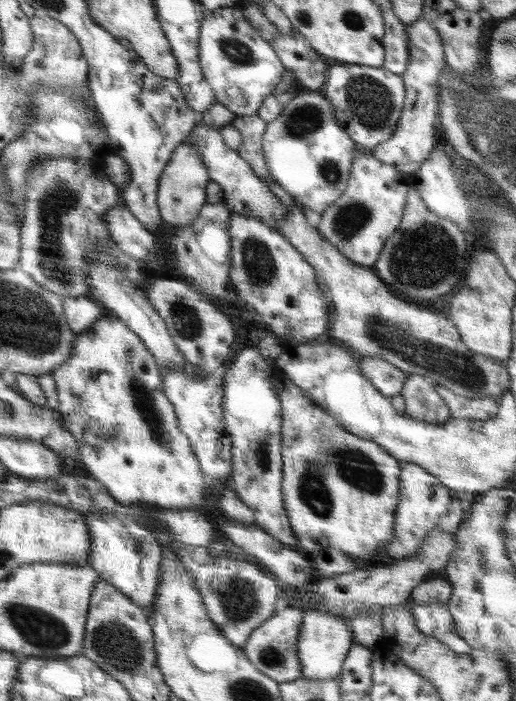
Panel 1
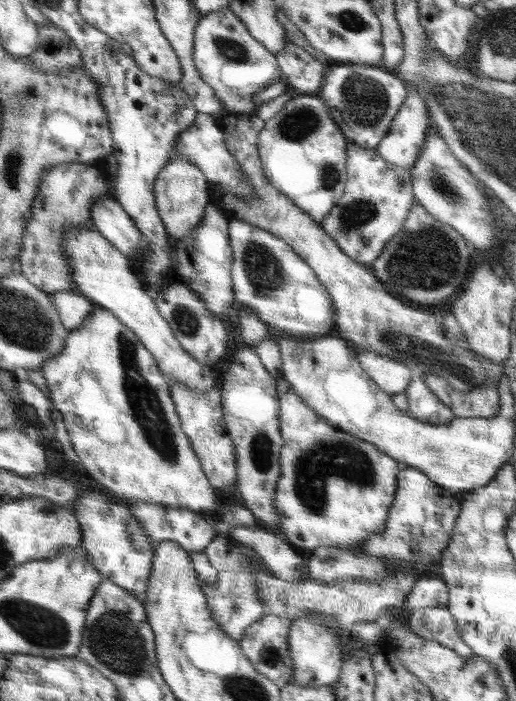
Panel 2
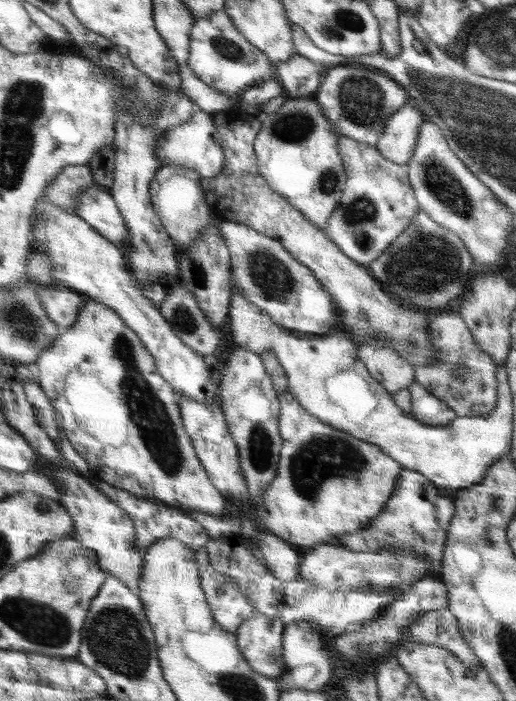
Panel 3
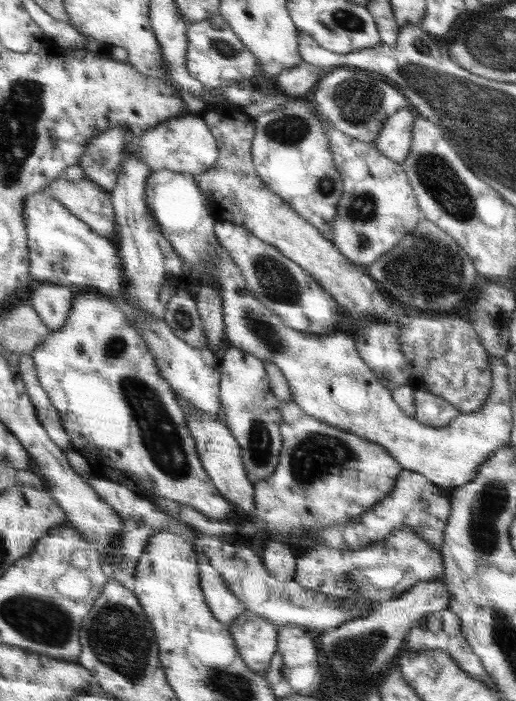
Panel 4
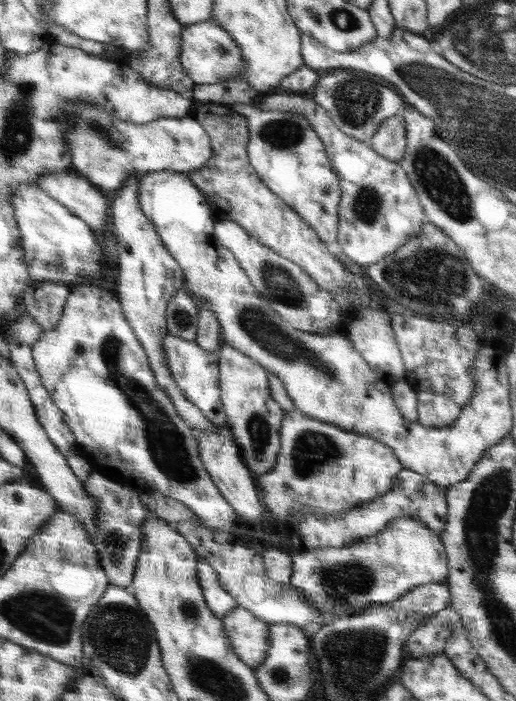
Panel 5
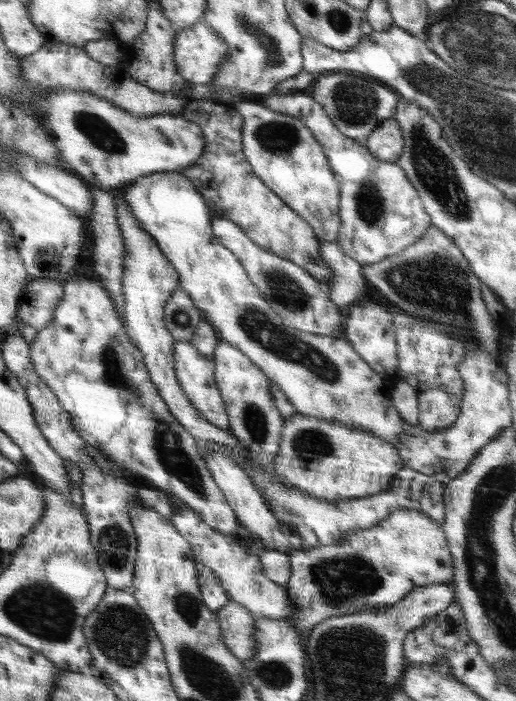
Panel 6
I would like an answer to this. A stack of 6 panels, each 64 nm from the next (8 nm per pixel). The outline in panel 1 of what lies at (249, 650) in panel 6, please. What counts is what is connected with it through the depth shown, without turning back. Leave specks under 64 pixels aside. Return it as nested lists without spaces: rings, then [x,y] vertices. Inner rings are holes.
[[[286,607],[284,610],[275,612],[262,626],[254,628],[248,642],[244,644],[243,651],[248,660],[262,674],[270,677],[273,681],[283,683],[300,679],[302,665],[298,657],[298,632],[302,628],[304,620],[302,609]]]

